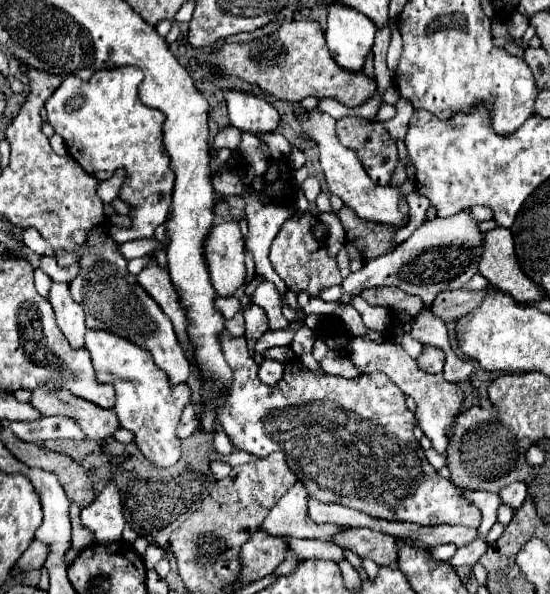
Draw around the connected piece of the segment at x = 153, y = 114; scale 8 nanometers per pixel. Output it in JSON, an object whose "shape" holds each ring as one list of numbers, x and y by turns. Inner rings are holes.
{"shape":[[116,67,116,69,104,69,96,71,90,81,82,81,78,77,66,77,62,85,52,93,52,97,46,101,48,111,48,123,52,129,64,139,68,147,68,155,78,161,78,165,94,175,98,181,110,179,114,171,124,169,126,181,120,187,120,199,130,205,130,225,112,225,110,237,116,243,132,241,132,239,154,239,154,231,158,225,166,221,166,215,170,211,172,203,172,187,174,187,174,173,170,169,170,157,166,155,164,143,162,143,162,123,164,115,158,109,146,107,138,97,138,85,140,85,142,73,136,67]]}

